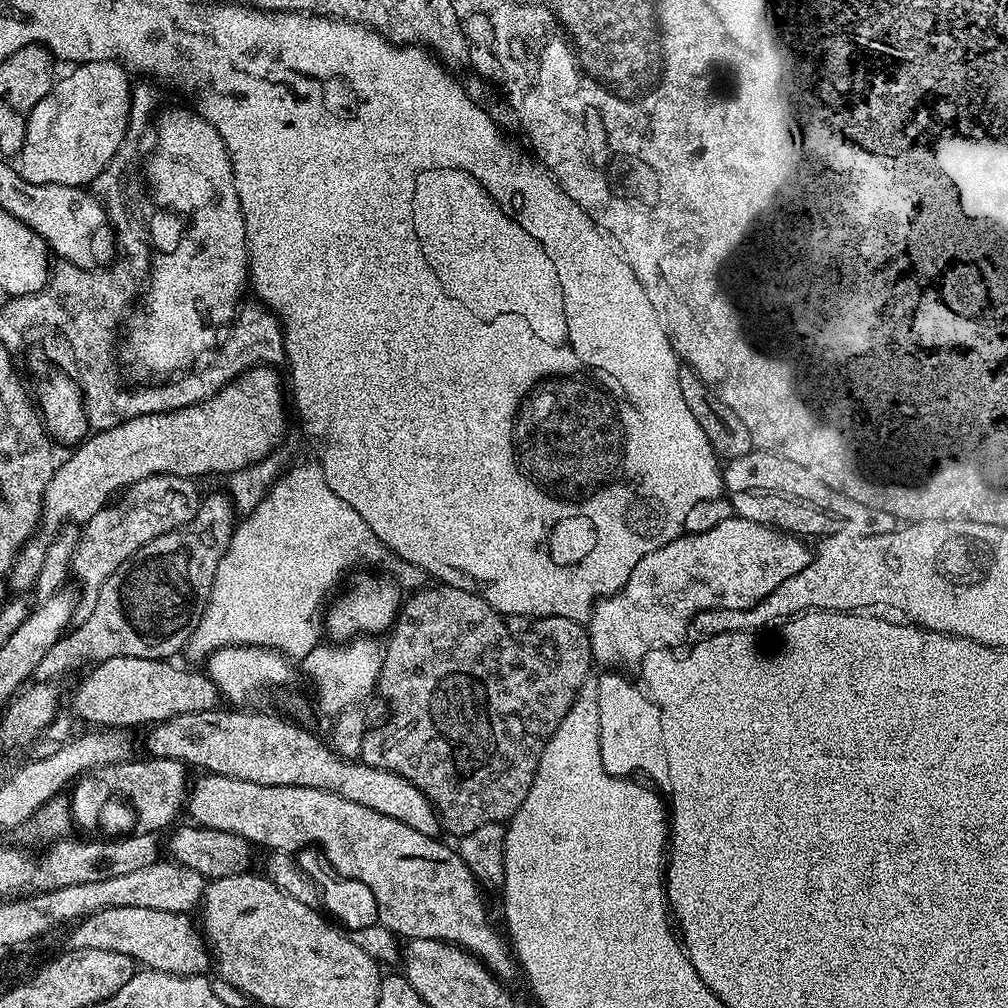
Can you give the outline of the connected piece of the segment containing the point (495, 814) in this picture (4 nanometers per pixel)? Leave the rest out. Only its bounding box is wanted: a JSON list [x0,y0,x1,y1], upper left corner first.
[358,584,594,838]

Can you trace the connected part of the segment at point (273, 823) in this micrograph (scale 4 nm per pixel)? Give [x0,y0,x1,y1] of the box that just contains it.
[186,774,518,982]

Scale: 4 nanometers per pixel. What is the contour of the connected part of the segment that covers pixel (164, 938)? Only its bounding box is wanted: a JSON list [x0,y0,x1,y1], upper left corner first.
[66,906,210,976]

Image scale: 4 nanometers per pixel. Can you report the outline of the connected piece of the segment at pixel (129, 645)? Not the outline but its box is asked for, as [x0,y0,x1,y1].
[35,491,238,682]

